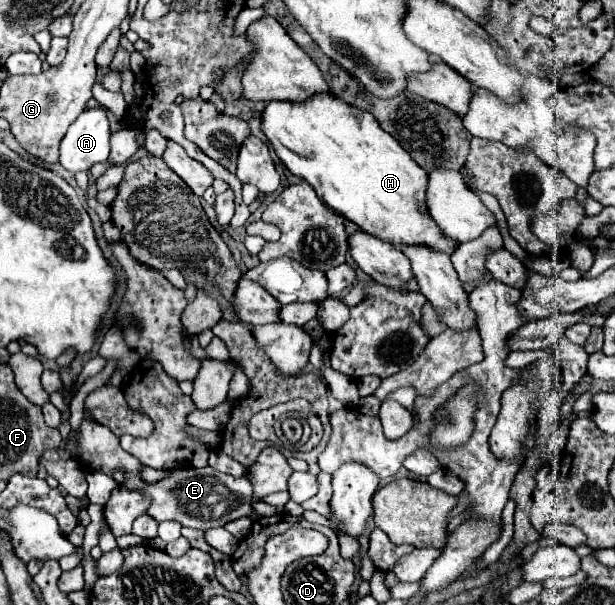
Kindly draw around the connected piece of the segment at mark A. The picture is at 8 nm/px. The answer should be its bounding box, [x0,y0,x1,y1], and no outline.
[60,108,110,172]

